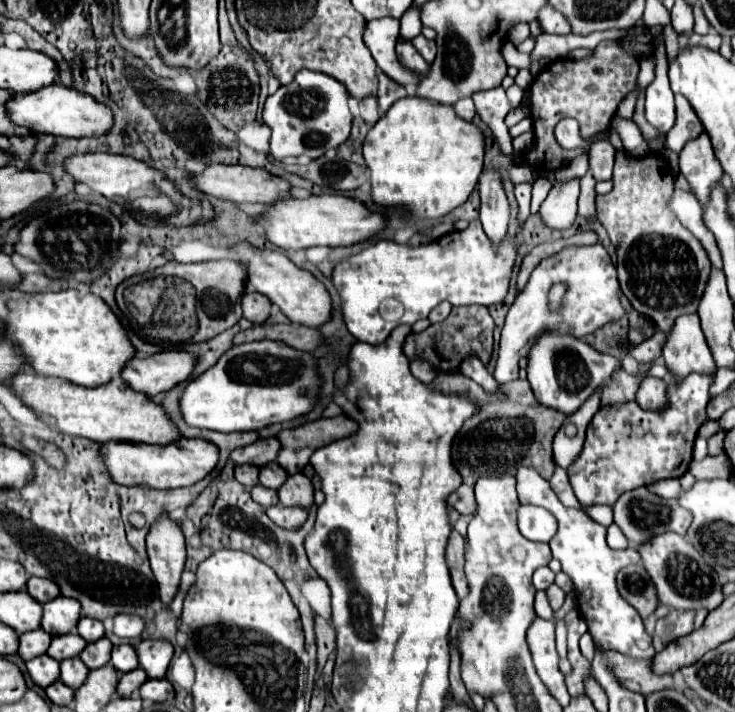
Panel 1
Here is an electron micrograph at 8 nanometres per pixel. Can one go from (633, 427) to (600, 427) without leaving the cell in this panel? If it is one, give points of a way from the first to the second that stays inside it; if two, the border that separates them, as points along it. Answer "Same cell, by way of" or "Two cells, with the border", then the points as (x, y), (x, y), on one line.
Same cell, by way of (632, 442)

